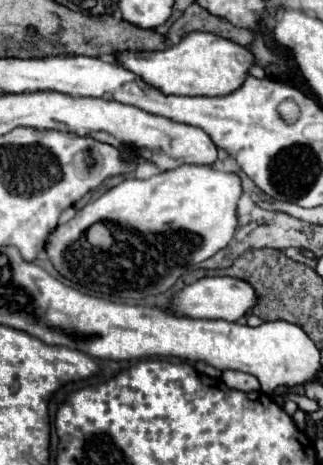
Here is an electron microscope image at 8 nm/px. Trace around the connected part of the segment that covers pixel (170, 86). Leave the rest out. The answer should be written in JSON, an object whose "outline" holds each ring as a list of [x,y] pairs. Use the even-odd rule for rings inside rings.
{"outline":[[[191,32],[177,46],[161,52],[121,52],[115,58],[163,94],[179,96],[227,96],[227,92],[235,92],[243,84],[243,76],[249,76],[249,68],[255,64],[249,48],[211,32]]]}

